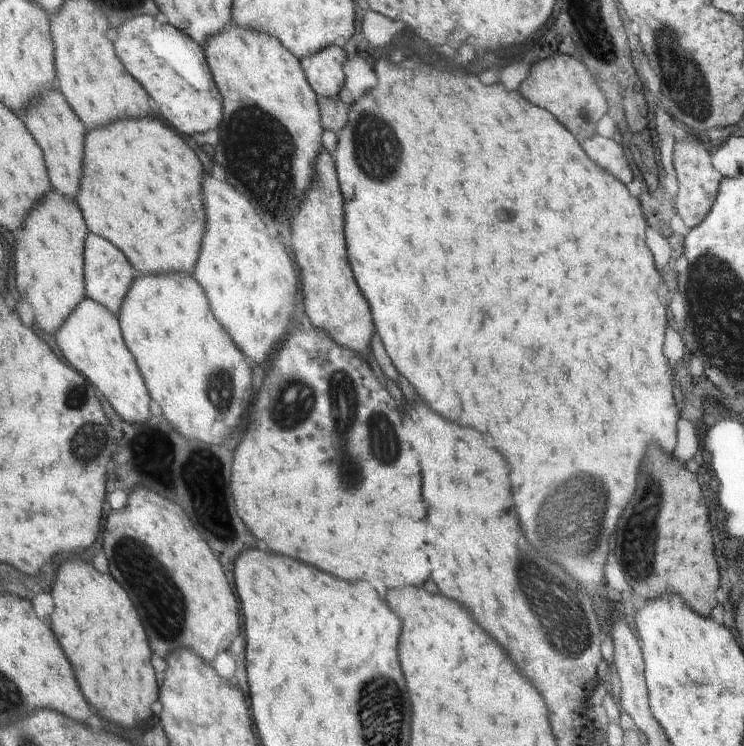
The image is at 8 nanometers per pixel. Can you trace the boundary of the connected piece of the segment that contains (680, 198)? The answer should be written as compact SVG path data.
M691 134L684 140L676 140L673 148L673 165L678 181L678 193L671 199L671 210L679 214L684 224L690 229L701 224L709 214L709 210L716 204L717 194L720 192L723 176L713 165L713 158L704 150L700 138Z

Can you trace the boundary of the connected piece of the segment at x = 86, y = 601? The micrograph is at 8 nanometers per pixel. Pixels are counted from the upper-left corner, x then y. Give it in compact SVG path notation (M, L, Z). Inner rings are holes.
M70 560L60 570L58 584L54 586L54 598L56 612L52 618L52 626L66 654L74 662L78 682L82 682L82 694L86 694L90 706L94 706L102 718L112 720L124 728L134 728L136 724L144 722L152 714L150 706L154 704L154 700L158 700L158 684L150 662L152 652L146 640L146 632L128 594L116 580L110 578L110 574L100 574L92 564L86 564L82 560Z

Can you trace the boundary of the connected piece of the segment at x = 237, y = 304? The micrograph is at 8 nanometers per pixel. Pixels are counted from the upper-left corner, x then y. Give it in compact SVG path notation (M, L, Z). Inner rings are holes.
M206 176L206 210L210 210L210 230L206 230L206 242L202 242L202 258L198 260L194 278L206 286L206 294L210 294L210 302L214 302L218 322L230 330L230 336L238 346L242 346L242 352L248 354L252 362L262 362L288 330L298 288L294 266L280 242L266 232L266 224L258 218L254 206L228 182Z

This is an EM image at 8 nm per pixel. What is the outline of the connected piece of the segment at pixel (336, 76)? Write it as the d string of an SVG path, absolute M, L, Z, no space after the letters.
M328 46L309 57L300 59L308 81L317 91L318 97L338 98L345 81L344 63L346 54L338 46Z

